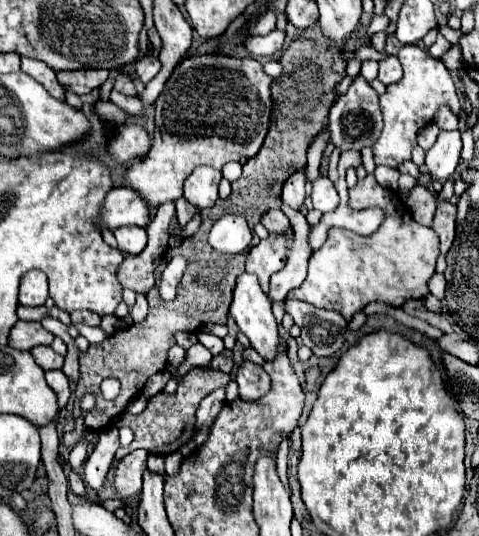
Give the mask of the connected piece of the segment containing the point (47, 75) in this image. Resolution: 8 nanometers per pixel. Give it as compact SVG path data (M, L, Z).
M22 59L22 71L28 73L30 77L34 77L38 83L42 83L46 87L46 91L56 97L58 101L64 101L64 87L58 83L54 69L50 69L46 63L42 61L34 61L34 59Z

